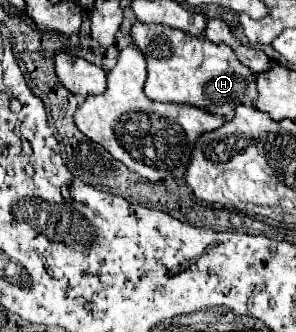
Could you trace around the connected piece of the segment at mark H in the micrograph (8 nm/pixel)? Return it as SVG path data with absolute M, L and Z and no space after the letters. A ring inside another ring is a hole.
M136 23L132 27L132 37L140 53L148 63L148 79L144 85L144 93L152 101L160 103L182 103L200 109L208 109L208 113L218 115L224 123L232 121L236 105L252 105L258 97L256 77L244 67L234 51L220 43L212 43L208 39L188 37L180 29L172 29L168 25L144 25Z

